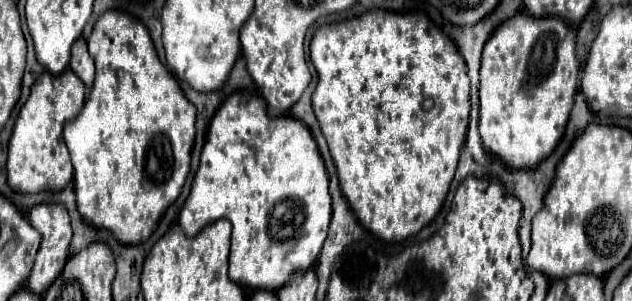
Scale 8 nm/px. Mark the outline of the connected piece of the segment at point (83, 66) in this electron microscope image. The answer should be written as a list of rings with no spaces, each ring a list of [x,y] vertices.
[[[79,38],[73,48],[71,48],[71,60],[69,60],[69,68],[79,74],[79,78],[85,82],[87,88],[91,88],[93,84],[93,76],[95,76],[95,62],[87,52],[87,42],[83,38]]]

